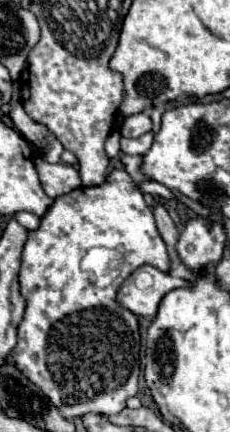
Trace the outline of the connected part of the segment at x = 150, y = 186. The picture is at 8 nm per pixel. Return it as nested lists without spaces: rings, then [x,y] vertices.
[[[144,181],[144,183],[140,185],[140,189],[142,189],[144,193],[152,193],[152,195],[158,195],[158,197],[166,197],[168,201],[176,201],[174,193],[172,193],[170,189],[166,189],[164,185],[156,183],[156,181]]]

